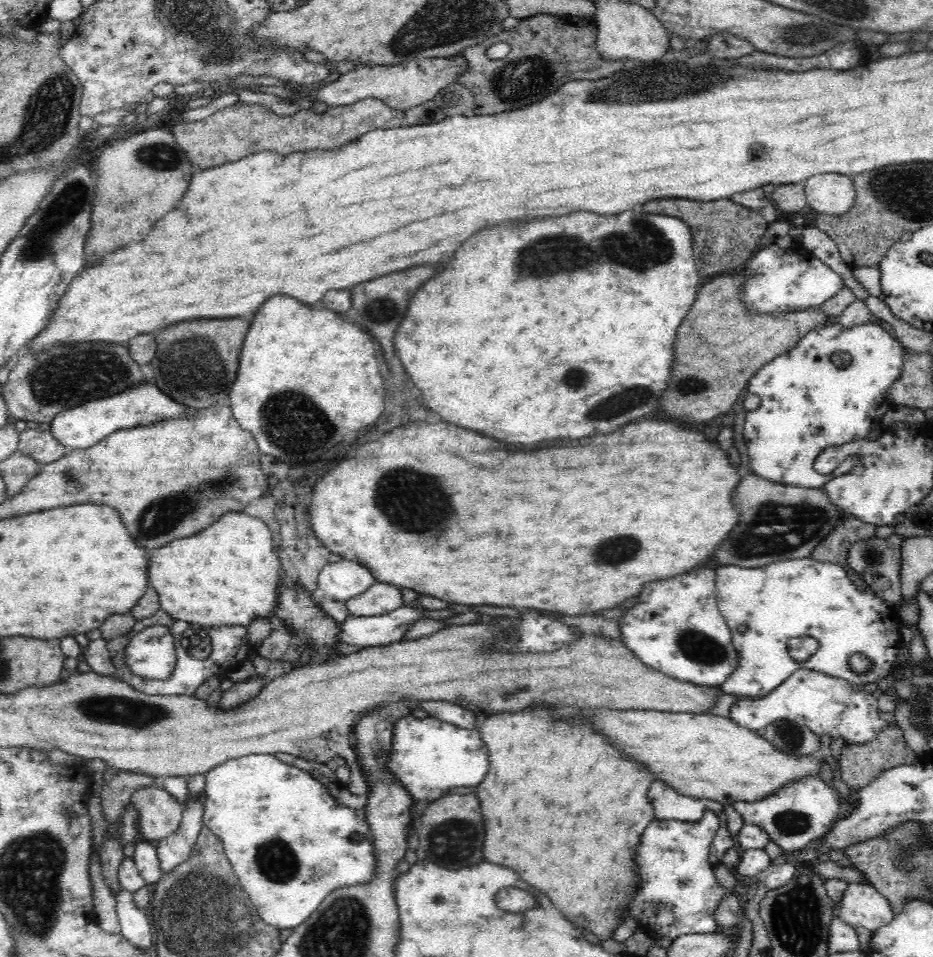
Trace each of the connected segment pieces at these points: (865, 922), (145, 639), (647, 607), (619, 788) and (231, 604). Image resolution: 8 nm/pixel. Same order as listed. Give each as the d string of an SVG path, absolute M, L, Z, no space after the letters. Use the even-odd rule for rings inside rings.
M856 882L848 883L839 902L833 905L833 916L843 920L852 928L868 928L870 931L878 930L886 926L895 917L888 899L880 894L874 887L868 884L857 884Z
M154 625L132 637L125 650L125 666L146 680L164 680L172 676L176 666L176 645L172 632L164 625Z
M706 566L702 570L692 570L688 574L678 574L674 578L648 584L642 594L634 598L632 608L628 609L623 619L618 620L620 630L624 632L624 645L645 665L669 677L708 687L724 684L736 670L740 657L732 643L730 627L717 607L715 578L715 571Z
M532 705L516 712L499 712L486 716L479 733L488 748L490 756L490 770L488 770L486 778L484 778L484 782L478 786L478 798L480 798L480 804L482 804L482 812L484 812L484 818L490 824L490 826L486 826L484 858L488 862L504 864L504 866L512 868L524 882L536 886L546 896L550 896L554 906L558 910L562 910L564 916L573 925L592 932L600 941L612 938L616 928L627 920L627 912L625 910L629 900L637 891L638 882L640 882L640 877L636 873L635 860L632 860L632 856L634 856L634 848L640 842L644 829L655 819L654 806L648 800L648 790L657 781L657 777L654 774L649 774L644 764L640 764L640 762L636 762L632 758L626 758L618 748L610 746L606 736L594 734L594 728L584 720L582 714L576 714L576 716L568 718L568 716L558 716L552 708L546 708L546 706L540 708Z
M228 511L220 516L218 522L212 522L208 528L201 530L199 534L194 534L190 538L180 538L176 542L170 542L168 546L156 550L150 556L150 568L148 568L148 578L152 589L156 590L159 596L160 608L167 612L172 618L189 622L192 625L200 625L201 627L212 628L212 626L250 626L256 618L274 618L276 612L276 604L278 604L278 590L280 590L280 582L282 582L282 566L280 560L274 552L274 536L270 525L262 521L260 518L252 518L243 512Z

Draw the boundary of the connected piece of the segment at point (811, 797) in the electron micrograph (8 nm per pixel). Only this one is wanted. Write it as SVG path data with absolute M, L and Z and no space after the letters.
M809 777L780 788L766 799L757 802L739 801L733 806L742 817L743 824L754 824L763 828L774 844L791 852L819 840L828 832L832 822L850 818L850 814L860 806L860 802L852 802L849 795L841 801L837 790L825 784L822 778Z

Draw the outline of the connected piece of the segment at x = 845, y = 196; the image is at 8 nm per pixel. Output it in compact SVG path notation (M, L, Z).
M824 173L805 180L807 210L816 210L818 214L846 214L852 210L856 200L853 176Z

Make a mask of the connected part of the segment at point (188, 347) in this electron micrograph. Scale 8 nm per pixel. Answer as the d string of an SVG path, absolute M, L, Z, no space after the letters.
M242 317L228 320L202 318L192 322L180 322L160 330L156 334L158 354L150 361L158 388L172 400L195 409L208 408L226 398L231 394L230 388L236 380L242 344L250 326L251 321L246 322Z

